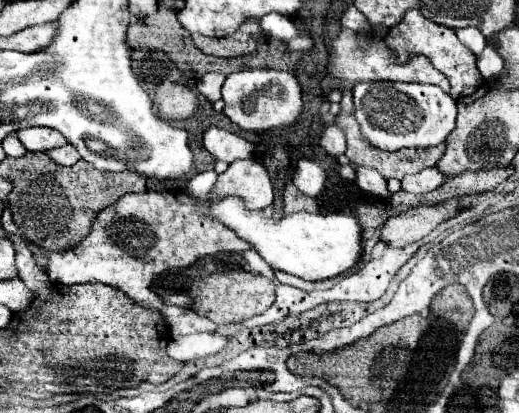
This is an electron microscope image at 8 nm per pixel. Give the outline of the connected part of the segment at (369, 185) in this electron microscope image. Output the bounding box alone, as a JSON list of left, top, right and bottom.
[354,166,390,198]

